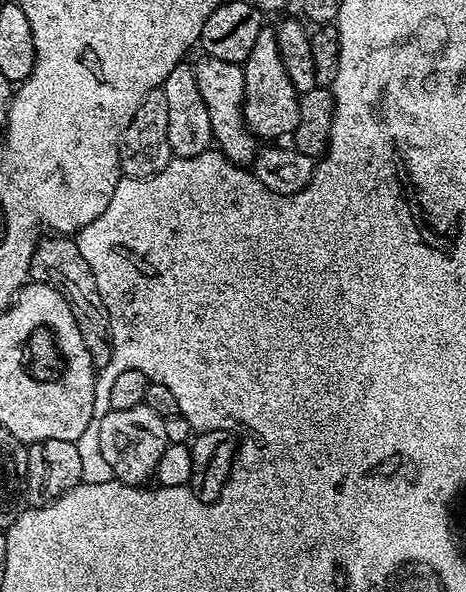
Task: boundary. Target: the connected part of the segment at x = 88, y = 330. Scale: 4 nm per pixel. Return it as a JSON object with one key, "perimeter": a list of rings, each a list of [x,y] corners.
{"perimeter":[[[54,234],[49,238],[39,239],[38,248],[32,254],[29,279],[40,284],[51,284],[57,292],[62,293],[78,318],[80,335],[84,337],[84,346],[88,346],[88,354],[92,354],[95,369],[111,367],[112,322],[108,318],[104,298],[100,298],[100,290],[96,290],[96,278],[92,274],[92,266],[84,262],[84,254],[80,254],[77,239],[66,234]]]}

